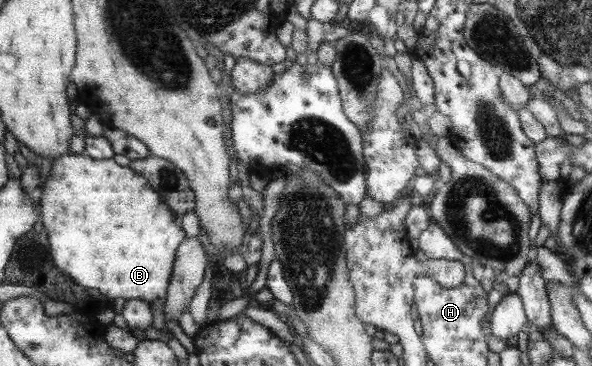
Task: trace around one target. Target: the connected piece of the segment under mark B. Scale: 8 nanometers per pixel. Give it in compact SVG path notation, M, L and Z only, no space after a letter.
M70 152L53 162L51 175L41 187L39 209L49 230L57 268L73 276L81 286L101 290L111 300L139 298L154 306L167 306L178 250L186 242L187 234L180 217L146 177L131 167L117 164L115 159L95 160L87 154Z

